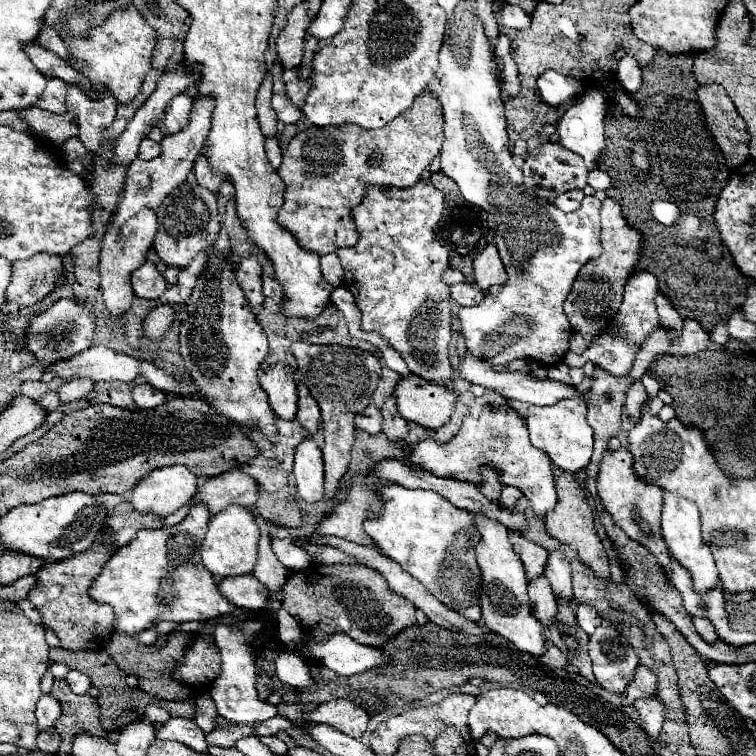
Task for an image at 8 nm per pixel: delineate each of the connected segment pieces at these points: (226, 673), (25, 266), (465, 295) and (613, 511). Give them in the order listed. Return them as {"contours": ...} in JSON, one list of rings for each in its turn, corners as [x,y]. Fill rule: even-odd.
{"contours":[[[[244,622],[238,626],[228,626],[228,624],[216,626],[216,646],[222,656],[222,670],[220,670],[218,678],[213,681],[209,694],[216,702],[218,714],[230,722],[236,722],[236,724],[262,722],[262,720],[276,716],[276,706],[262,702],[258,698],[256,680],[254,680],[256,670],[254,670],[250,644],[252,644],[252,638],[260,632],[260,628],[262,628],[260,622]]],[[[36,254],[34,258],[14,262],[12,280],[8,286],[8,302],[18,306],[32,306],[46,298],[64,278],[60,256]]],[[[454,284],[454,286],[450,286],[450,296],[460,306],[476,306],[482,302],[484,292],[476,290],[472,284]]],[[[620,448],[616,452],[604,452],[604,458],[600,462],[600,472],[598,472],[598,496],[604,506],[604,510],[612,516],[612,520],[628,534],[628,538],[640,542],[646,546],[656,558],[658,564],[664,566],[664,570],[670,570],[670,554],[666,548],[666,542],[660,534],[660,516],[662,516],[662,504],[664,504],[664,492],[658,486],[644,484],[636,480],[636,474],[632,470],[632,454],[626,448]],[[636,516],[648,524],[650,532],[644,534],[640,526],[636,526]]]]}

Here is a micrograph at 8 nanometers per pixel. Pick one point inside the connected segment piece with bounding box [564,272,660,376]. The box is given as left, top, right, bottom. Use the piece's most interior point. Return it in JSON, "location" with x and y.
{"location":[614,349]}

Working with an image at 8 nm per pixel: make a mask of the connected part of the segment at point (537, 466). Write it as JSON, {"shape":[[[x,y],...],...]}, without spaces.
{"shape":[[[484,406],[482,414],[478,418],[466,416],[462,422],[460,432],[448,442],[448,444],[436,444],[434,440],[422,440],[416,446],[412,446],[408,460],[412,466],[424,468],[436,476],[452,476],[456,480],[466,482],[480,482],[478,468],[484,464],[490,464],[496,468],[502,476],[502,484],[518,488],[530,502],[536,516],[546,518],[550,510],[556,508],[556,488],[554,488],[554,474],[552,474],[552,462],[548,454],[542,450],[536,450],[528,438],[526,422],[524,418],[510,406]]]}

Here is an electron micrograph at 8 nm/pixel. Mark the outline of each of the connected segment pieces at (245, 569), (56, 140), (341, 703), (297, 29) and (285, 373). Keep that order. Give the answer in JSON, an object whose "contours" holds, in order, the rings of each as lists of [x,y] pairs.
{"contours":[[[[232,506],[230,510],[222,510],[220,514],[212,516],[208,522],[208,532],[202,542],[202,562],[206,570],[210,570],[218,578],[238,576],[238,574],[252,574],[258,558],[258,540],[260,530],[256,518],[246,508]]],[[[30,106],[30,110],[18,110],[18,116],[30,126],[30,130],[40,136],[46,138],[52,144],[62,144],[68,138],[78,136],[78,128],[76,128],[76,120],[72,114],[52,114],[46,110],[40,110],[36,106]]],[[[336,698],[336,700],[328,700],[320,704],[318,708],[306,712],[304,720],[336,726],[340,732],[348,734],[350,738],[358,738],[360,734],[366,732],[370,716],[360,706],[350,702],[348,698]]],[[[298,4],[292,14],[288,14],[288,22],[282,28],[280,36],[276,38],[276,50],[278,60],[284,66],[284,70],[292,70],[300,64],[300,54],[304,50],[304,32],[308,28],[306,20],[308,4]]],[[[278,364],[268,368],[260,376],[260,386],[268,394],[268,402],[274,414],[282,420],[294,420],[296,414],[296,382],[294,382],[294,368],[286,364]]]]}

